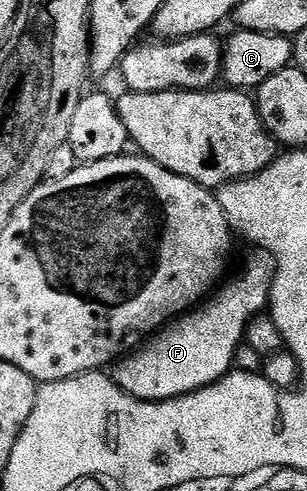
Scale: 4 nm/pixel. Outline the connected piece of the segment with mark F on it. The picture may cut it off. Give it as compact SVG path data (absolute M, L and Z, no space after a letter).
M259 256L263 257L253 258L243 274L231 282L228 280L214 294L215 298L204 300L194 312L182 314L154 334L134 355L122 358L113 373L116 383L139 401L171 401L186 393L196 393L232 372L235 348L244 344L247 324L269 305L273 261L270 256Z

